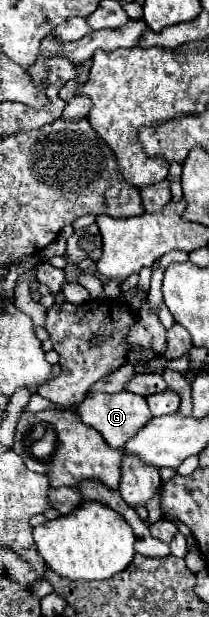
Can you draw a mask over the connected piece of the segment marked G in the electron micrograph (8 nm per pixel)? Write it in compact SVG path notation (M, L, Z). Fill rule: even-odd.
M120 391L120 393L114 393L114 395L92 393L78 405L76 411L78 411L80 419L86 425L94 427L104 437L104 441L114 449L122 449L124 443L132 437L132 433L136 433L136 429L144 427L152 419L152 413L146 405L146 399L136 395L136 393L130 393L130 391Z

